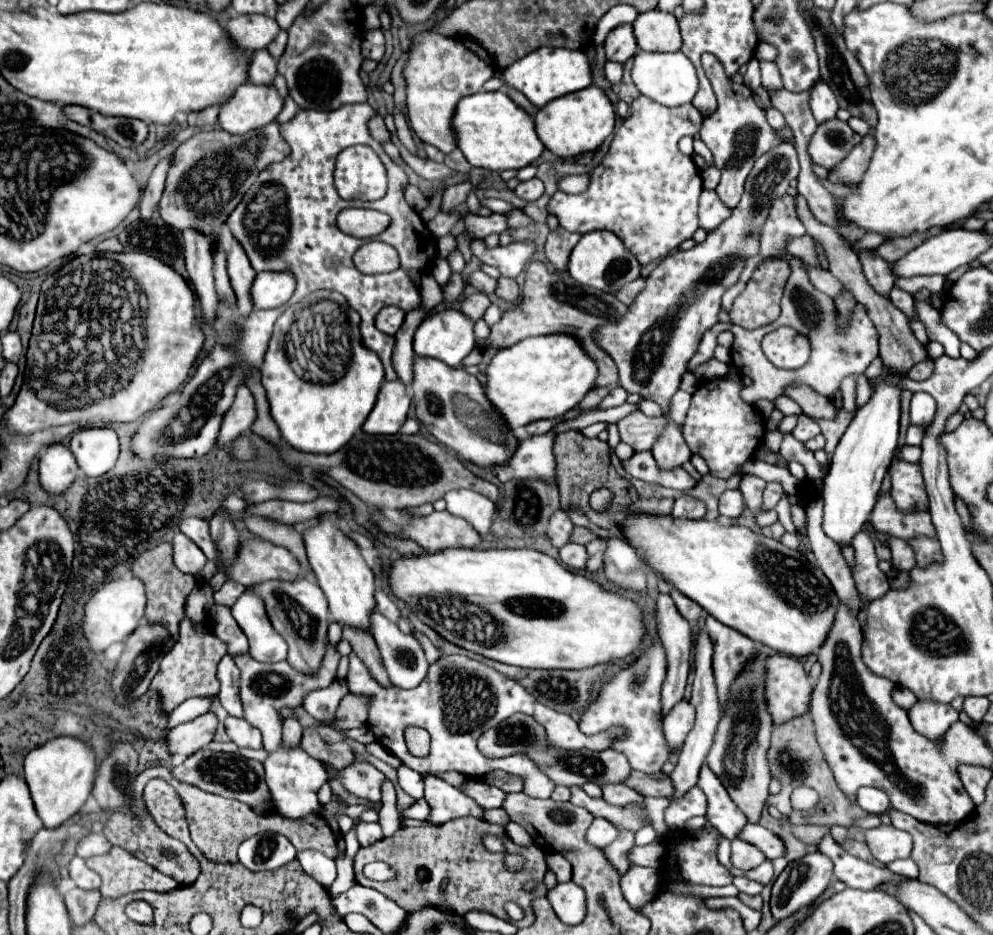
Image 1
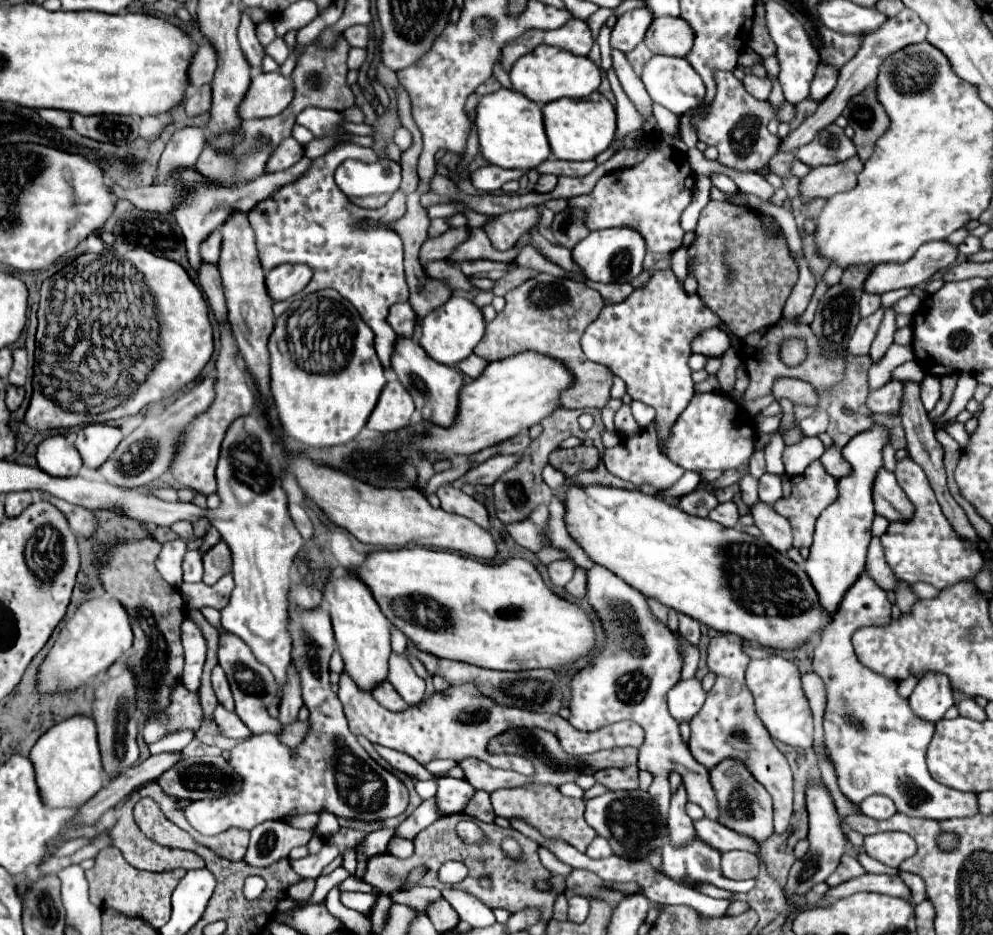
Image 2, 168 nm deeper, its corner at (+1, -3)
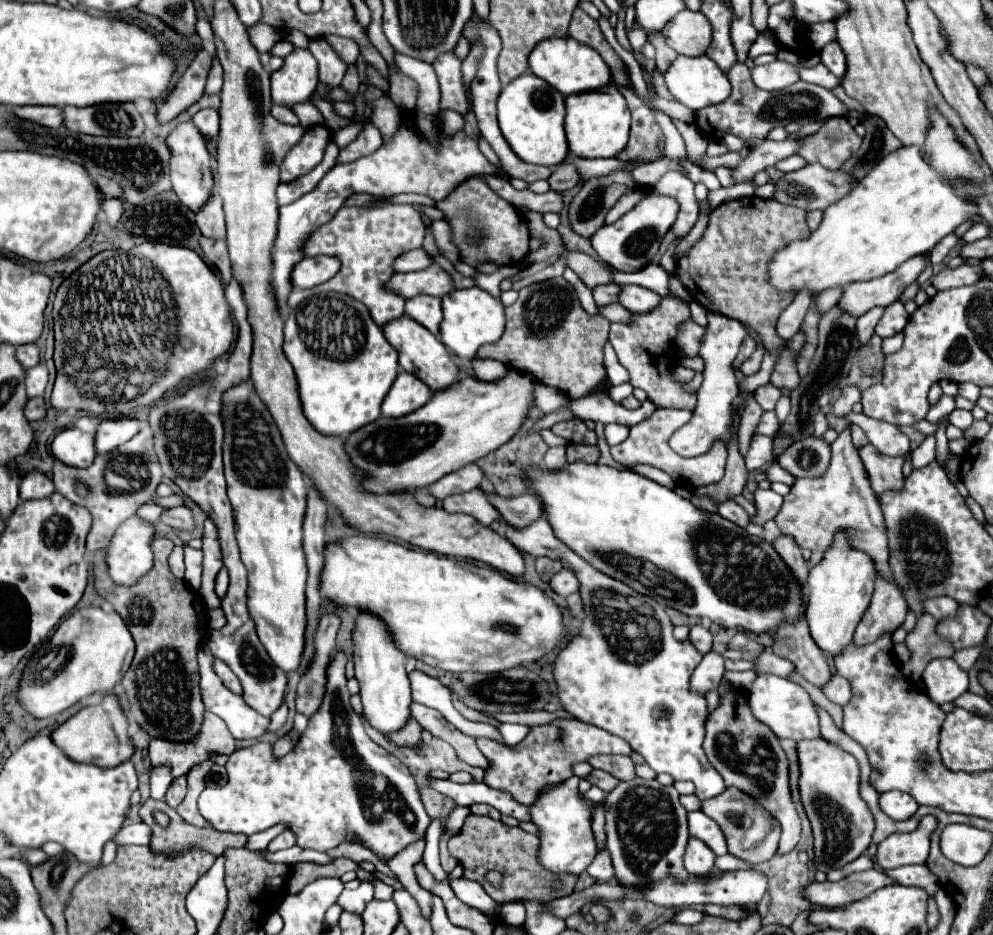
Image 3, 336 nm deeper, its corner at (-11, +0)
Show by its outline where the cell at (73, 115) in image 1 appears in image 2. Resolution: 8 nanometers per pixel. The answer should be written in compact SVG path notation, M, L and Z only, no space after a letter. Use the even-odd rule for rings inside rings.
M39 109L37 111L39 117L47 123L51 123L53 127L71 127L71 119L67 111L59 111L59 109Z

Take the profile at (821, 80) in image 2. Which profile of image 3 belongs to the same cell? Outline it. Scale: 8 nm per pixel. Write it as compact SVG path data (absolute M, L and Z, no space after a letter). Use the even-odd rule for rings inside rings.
M829 42L827 46L823 46L819 56L821 56L821 64L831 74L835 74L839 80L843 80L843 76L847 74L847 58L845 58L841 46L837 42Z

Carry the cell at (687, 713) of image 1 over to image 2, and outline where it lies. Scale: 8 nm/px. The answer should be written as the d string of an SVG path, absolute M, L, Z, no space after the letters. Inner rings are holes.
M683 679L679 681L667 695L669 711L677 721L689 721L705 703L705 691L699 679Z

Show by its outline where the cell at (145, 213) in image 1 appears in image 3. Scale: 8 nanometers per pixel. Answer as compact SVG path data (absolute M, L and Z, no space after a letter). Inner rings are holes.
M209 108L201 110L199 114L193 116L193 124L199 130L201 138L209 138L209 142L215 140L217 134L219 134L219 114L217 114L217 110L209 110Z

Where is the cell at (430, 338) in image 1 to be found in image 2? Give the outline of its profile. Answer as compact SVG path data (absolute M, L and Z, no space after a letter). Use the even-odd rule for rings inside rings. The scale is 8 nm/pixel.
M451 295L447 303L433 309L421 321L421 339L419 339L419 343L427 351L429 357L433 357L435 361L439 361L443 365L455 367L459 361L463 361L465 357L469 357L473 353L475 345L483 339L483 331L485 331L485 321L483 321L481 309L471 299Z

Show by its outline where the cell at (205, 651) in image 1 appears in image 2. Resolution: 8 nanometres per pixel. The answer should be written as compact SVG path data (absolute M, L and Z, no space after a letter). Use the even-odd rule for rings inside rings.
M179 681L171 693L171 705L167 707L167 711L145 723L143 739L147 745L151 745L179 729L191 729L197 733L201 721L203 721L203 713L199 705L199 695L187 691Z

